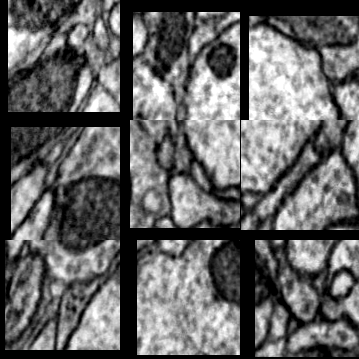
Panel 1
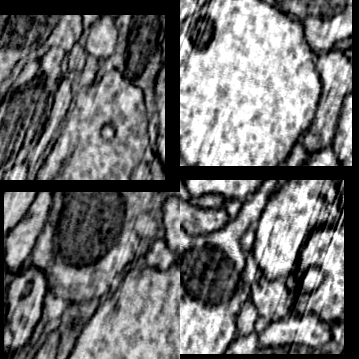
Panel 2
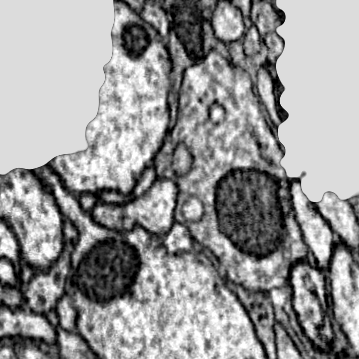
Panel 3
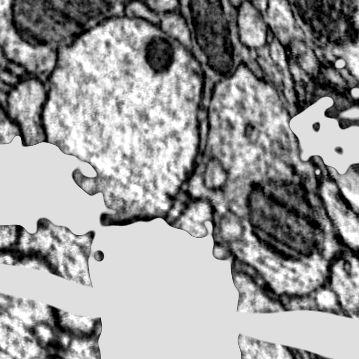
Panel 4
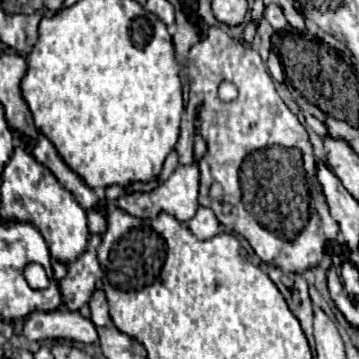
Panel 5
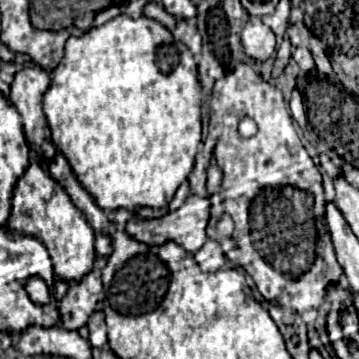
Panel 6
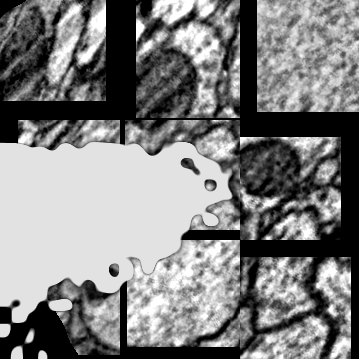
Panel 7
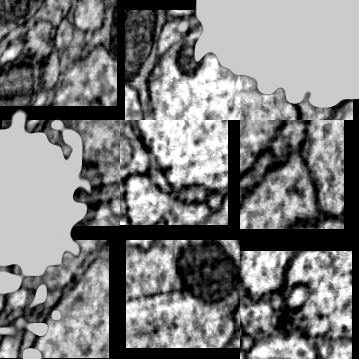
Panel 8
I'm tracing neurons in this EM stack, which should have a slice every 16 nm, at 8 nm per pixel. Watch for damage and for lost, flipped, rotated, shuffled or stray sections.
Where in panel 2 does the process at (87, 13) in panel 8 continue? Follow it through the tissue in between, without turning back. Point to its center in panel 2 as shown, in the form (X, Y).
(101, 42)

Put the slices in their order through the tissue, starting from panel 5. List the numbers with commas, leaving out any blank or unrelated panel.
5, 6, 1, 3, 2, 8, 4, 7

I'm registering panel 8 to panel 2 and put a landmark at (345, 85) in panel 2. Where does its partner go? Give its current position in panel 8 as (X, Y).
(322, 114)

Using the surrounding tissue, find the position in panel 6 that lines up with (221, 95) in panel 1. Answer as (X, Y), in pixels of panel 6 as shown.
(165, 92)

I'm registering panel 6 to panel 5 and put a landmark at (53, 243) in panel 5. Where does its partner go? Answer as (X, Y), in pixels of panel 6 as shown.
(58, 260)

